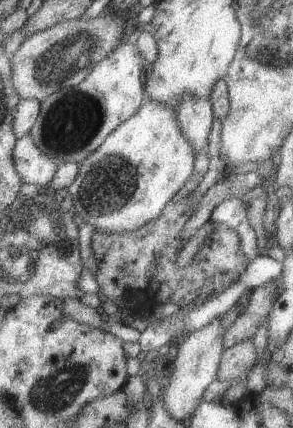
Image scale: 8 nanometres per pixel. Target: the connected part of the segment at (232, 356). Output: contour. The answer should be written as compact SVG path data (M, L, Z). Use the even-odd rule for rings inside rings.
M252 340L236 343L226 348L220 361L217 379L223 381L236 381L246 375L258 359L258 353Z

